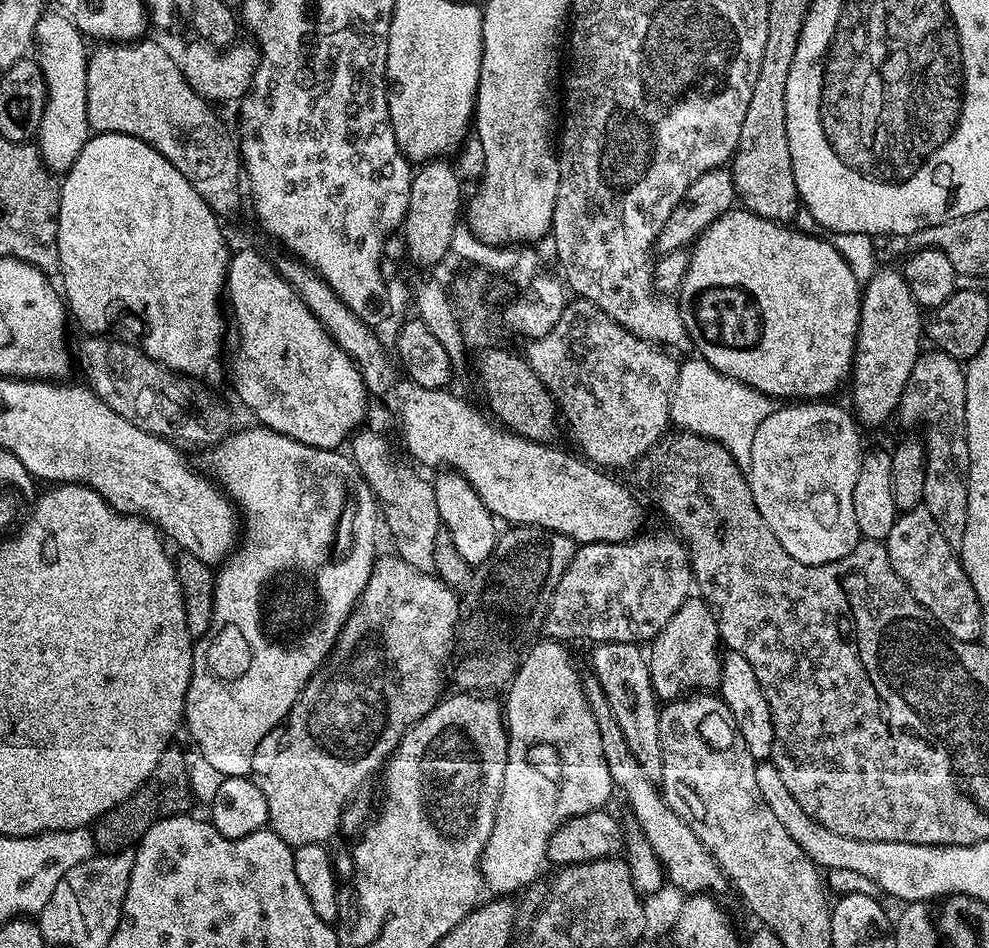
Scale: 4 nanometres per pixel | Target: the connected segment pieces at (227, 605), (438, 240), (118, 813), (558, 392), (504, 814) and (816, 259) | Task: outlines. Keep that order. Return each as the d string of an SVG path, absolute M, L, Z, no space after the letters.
M263 426L256 428L244 428L233 431L224 437L219 444L211 449L208 456L207 471L211 473L217 484L224 489L229 500L236 505L242 513L242 543L238 550L219 565L214 579L214 614L210 622L210 630L200 640L195 641L192 650L192 677L184 703L184 720L188 732L196 739L204 760L225 776L248 776L252 771L252 759L254 750L270 730L274 730L284 721L288 711L294 706L294 702L300 698L300 691L315 672L320 671L322 665L332 654L336 647L336 639L340 637L340 631L348 621L352 609L360 600L362 590L372 573L372 565L378 559L376 552L376 524L378 528L378 505L376 497L372 495L370 486L357 472L355 464L343 451L330 448L315 448L306 446L286 434L278 434L274 430Z
M444 158L429 160L421 163L412 173L410 202L404 215L402 233L409 254L420 264L436 264L444 255L449 255L452 239L462 220L460 180L448 163Z
M170 746L158 758L158 766L150 774L150 778L129 799L114 806L105 816L100 817L91 825L90 831L95 851L100 854L111 852L126 852L135 849L136 845L159 820L171 816L183 816L192 804L192 784L188 781L188 760L184 752L177 746Z
M589 300L573 301L565 303L550 334L527 345L528 365L556 401L583 459L601 470L643 461L670 428L670 398L681 361L669 349L630 334Z
M547 638L541 641L541 644L533 643L519 661L516 674L506 688L508 704L506 700L502 708L508 729L506 774L502 778L494 826L480 859L483 887L500 898L511 897L511 892L519 893L537 883L536 875L548 859L546 846L550 834L572 816L601 811L614 793L608 760L602 754L602 738L598 738L598 724L584 697L581 673L576 673L563 643Z
M736 206L696 239L678 293L678 307L695 351L707 364L777 401L820 402L849 383L861 293L861 281L827 238L763 220Z

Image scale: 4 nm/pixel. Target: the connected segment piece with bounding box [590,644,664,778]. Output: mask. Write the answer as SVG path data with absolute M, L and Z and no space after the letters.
M596 644L592 652L591 675L595 676L606 694L606 702L610 702L610 710L614 710L614 718L618 718L618 726L622 726L622 735L626 738L626 746L630 746L630 754L642 766L642 770L651 778L659 777L662 766L662 742L660 741L660 708L650 682L648 657L634 644Z

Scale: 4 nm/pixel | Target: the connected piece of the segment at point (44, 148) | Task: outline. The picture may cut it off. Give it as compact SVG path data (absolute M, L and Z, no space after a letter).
M59 10L45 11L37 23L34 43L34 59L42 70L46 82L46 110L42 114L42 126L38 133L38 147L44 165L53 174L69 172L82 154L90 135L88 127L88 77L89 51L85 48L85 37L70 22L70 18Z

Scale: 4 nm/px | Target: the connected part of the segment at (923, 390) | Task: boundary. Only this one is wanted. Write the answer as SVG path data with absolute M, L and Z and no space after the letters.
M939 350L925 351L914 362L898 407L898 418L904 424L921 424L926 454L926 487L923 507L930 510L938 530L952 548L959 549L965 537L969 517L968 467L970 450L966 438L965 365Z

